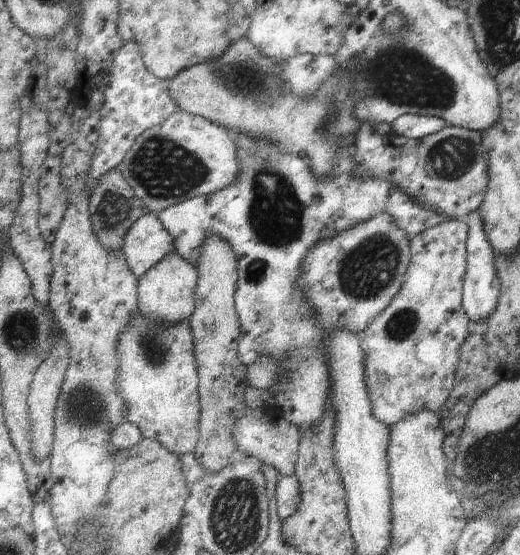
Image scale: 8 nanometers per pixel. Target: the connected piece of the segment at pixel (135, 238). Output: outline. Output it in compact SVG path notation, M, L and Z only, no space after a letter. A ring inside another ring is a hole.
M152 211L130 228L122 249L127 264L138 278L176 251L175 237Z

